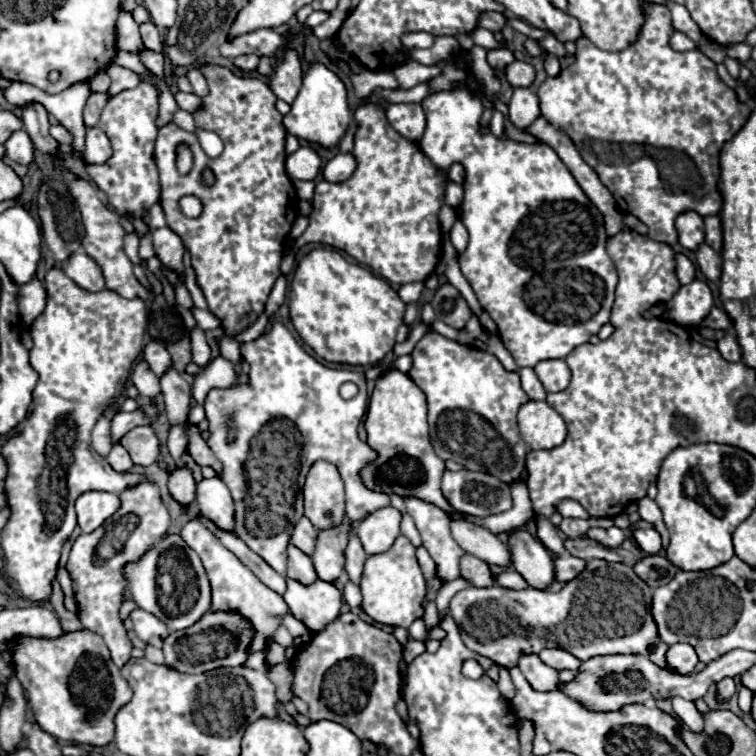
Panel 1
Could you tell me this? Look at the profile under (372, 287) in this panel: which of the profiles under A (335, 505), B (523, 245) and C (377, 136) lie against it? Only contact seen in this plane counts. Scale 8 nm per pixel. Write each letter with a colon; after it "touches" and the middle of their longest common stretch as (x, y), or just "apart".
A: apart
B: apart
C: touches (357, 262)

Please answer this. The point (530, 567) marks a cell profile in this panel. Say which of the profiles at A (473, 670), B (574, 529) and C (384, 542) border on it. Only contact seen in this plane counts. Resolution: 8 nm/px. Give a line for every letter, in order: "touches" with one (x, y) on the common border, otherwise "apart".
A: apart
B: apart
C: apart

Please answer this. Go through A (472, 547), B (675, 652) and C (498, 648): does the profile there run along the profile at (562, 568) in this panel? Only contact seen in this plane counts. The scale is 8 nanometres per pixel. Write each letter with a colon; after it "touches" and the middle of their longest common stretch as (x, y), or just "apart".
A: apart
B: apart
C: touches (578, 574)

